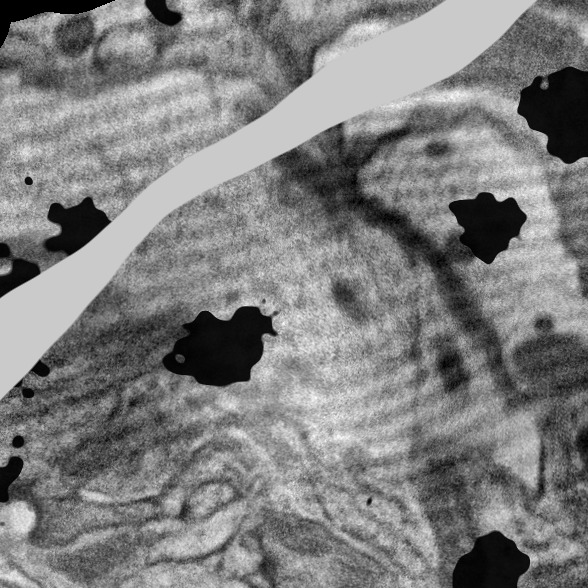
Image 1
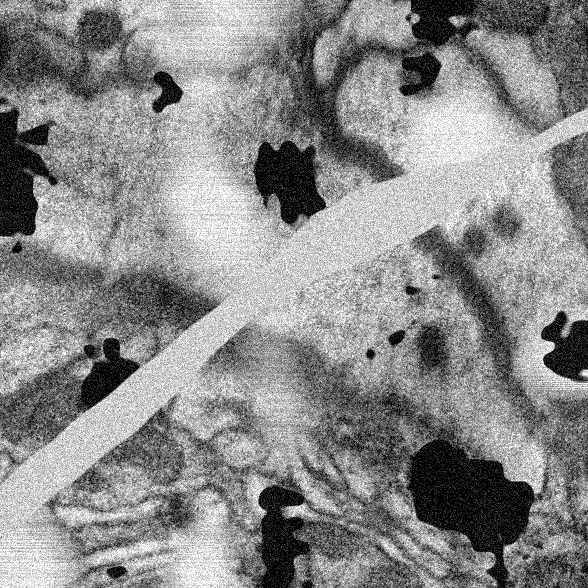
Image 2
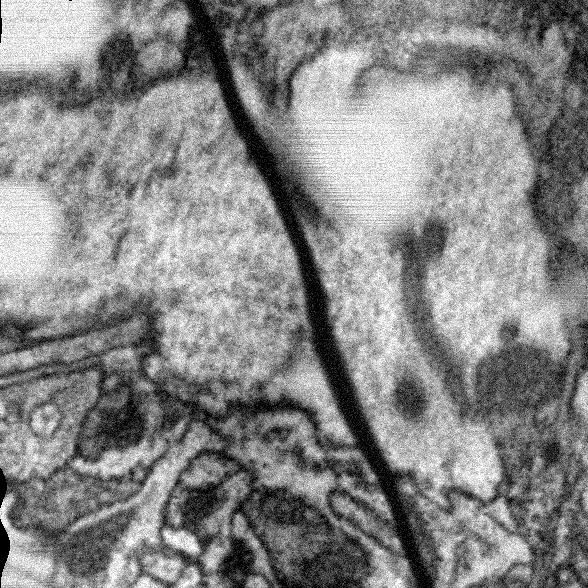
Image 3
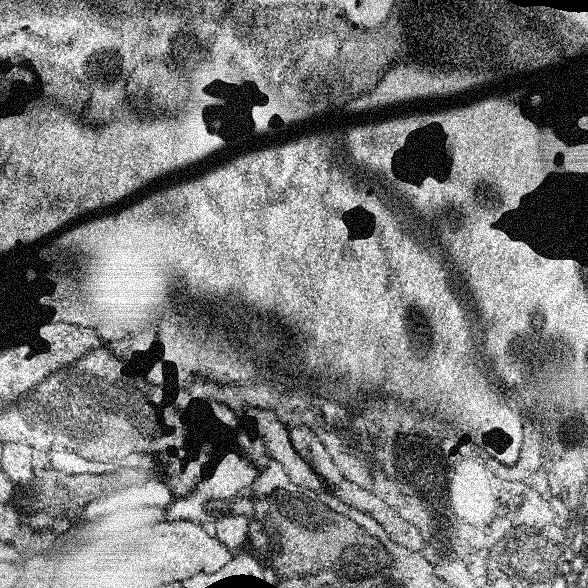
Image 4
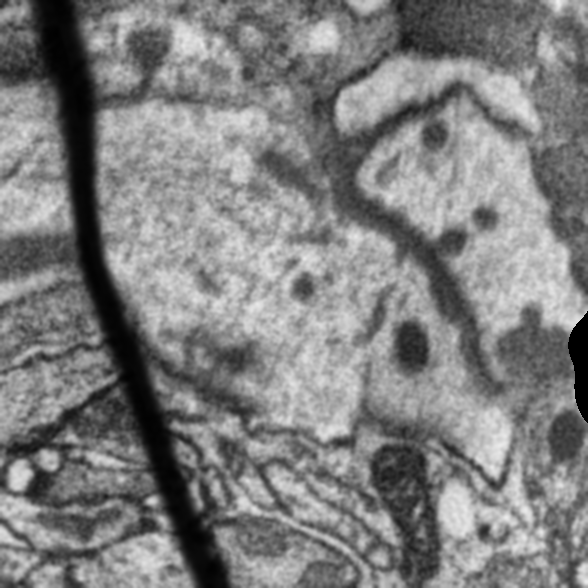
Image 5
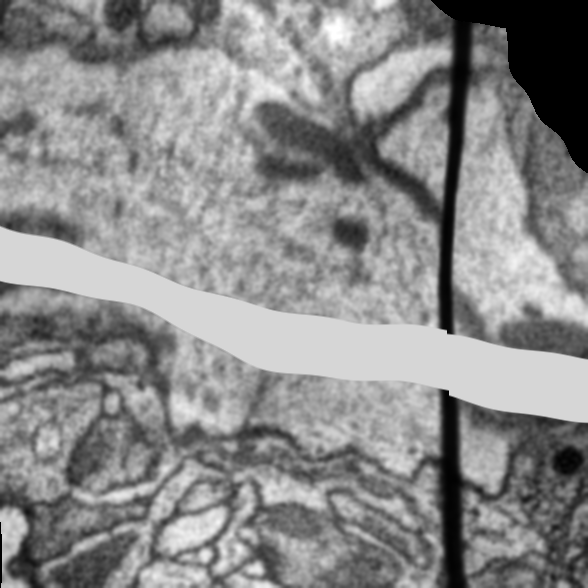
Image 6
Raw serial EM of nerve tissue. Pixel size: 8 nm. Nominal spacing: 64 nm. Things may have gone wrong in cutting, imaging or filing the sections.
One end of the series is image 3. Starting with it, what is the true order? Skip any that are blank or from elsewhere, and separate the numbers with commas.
3, 6, 1, 5, 4, 2

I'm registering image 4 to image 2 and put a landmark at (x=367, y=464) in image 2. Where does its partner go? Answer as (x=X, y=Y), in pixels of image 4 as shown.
(x=355, y=444)

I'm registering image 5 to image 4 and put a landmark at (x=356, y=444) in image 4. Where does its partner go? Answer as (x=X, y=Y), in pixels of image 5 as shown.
(x=332, y=463)

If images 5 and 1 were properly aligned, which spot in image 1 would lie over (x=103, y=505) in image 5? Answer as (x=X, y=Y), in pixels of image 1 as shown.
(x=99, y=543)

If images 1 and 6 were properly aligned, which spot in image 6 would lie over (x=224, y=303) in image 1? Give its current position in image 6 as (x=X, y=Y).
(x=197, y=278)

